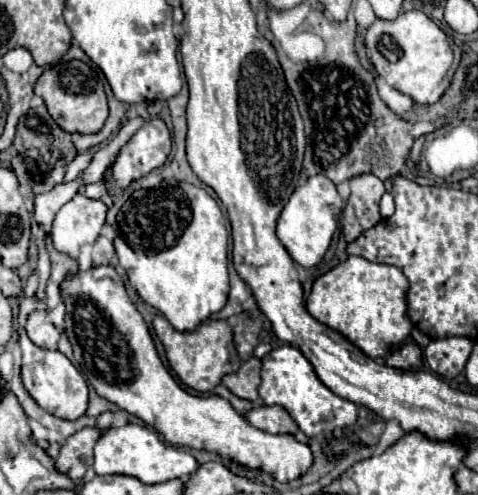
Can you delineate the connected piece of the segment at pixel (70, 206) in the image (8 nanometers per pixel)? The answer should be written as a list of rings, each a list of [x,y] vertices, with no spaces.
[[[76,194],[58,210],[54,218],[54,248],[76,260],[80,248],[84,244],[92,244],[100,236],[104,220],[106,204],[102,200],[90,200],[84,194]]]

